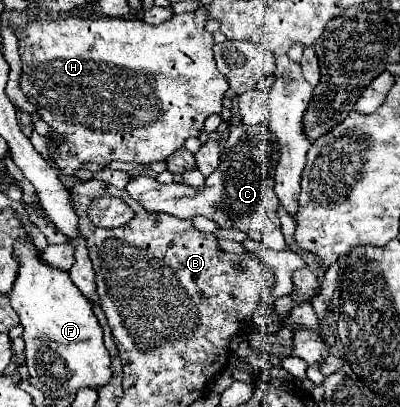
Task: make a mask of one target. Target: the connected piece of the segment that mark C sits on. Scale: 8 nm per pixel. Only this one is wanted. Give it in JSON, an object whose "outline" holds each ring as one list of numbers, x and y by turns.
{"outline":[[233,123,229,137,221,149,219,167,205,179,201,189,185,183,159,183,151,175,135,175,127,183,127,193,141,203,151,213,167,213,179,219,191,219,203,215,215,221,223,229,237,229,247,233,251,239,259,241,263,247,281,251,287,243,281,235,281,223,277,217,277,197,273,191,275,161,279,159,279,149,267,133,267,125,243,127]]}

